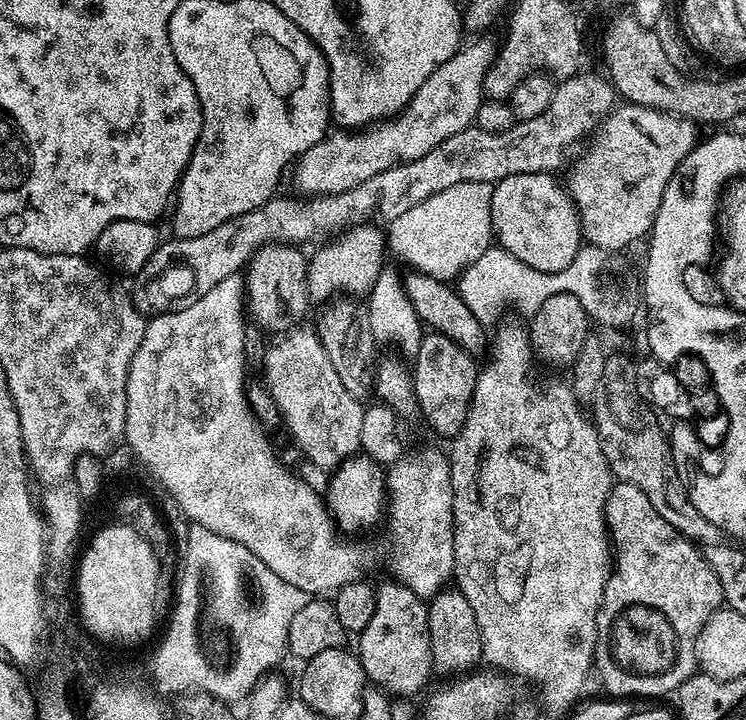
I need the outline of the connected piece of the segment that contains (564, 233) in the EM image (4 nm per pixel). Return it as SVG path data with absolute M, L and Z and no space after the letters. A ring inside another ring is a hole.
M547 172L508 175L492 189L491 224L497 243L540 271L556 272L568 267L584 242L576 204L556 178Z

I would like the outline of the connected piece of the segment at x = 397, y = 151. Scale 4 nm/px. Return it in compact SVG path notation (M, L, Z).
M476 38L473 44L465 43L461 47L459 52L456 52L452 57L449 58L442 66L438 66L438 70L434 70L434 74L430 74L430 78L426 78L426 82L422 82L422 86L418 91L412 95L412 100L404 107L403 112L399 112L397 116L393 116L386 120L381 120L369 127L362 128L359 130L332 130L329 131L328 135L324 136L314 146L310 146L310 150L306 150L298 157L294 164L294 172L296 168L296 184L301 188L301 193L307 194L308 196L318 195L338 195L342 194L346 190L354 190L354 186L358 186L362 182L366 182L370 178L374 178L374 174L382 174L382 170L390 170L390 166L401 162L407 162L409 160L417 160L422 158L422 154L430 154L430 150L434 150L434 146L438 146L442 142L446 142L446 138L450 138L454 134L458 134L462 130L473 127L476 115L480 109L480 105L484 103L486 97L484 94L484 79L486 74L492 68L492 63L496 61L496 54L498 51L497 41L484 40L488 38Z

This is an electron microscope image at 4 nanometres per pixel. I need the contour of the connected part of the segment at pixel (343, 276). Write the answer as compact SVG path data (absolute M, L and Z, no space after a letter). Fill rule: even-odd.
M372 222L353 224L315 250L317 252L311 253L308 262L308 298L312 302L328 302L341 294L363 297L371 291L380 272L386 268L386 232L383 227L375 228Z

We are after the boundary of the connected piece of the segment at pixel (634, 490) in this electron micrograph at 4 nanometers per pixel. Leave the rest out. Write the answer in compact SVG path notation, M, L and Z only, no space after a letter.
M613 483L604 503L604 521L614 549L614 563L602 600L606 600L608 612L628 602L646 602L670 616L680 638L680 658L670 670L670 694L675 693L680 684L697 671L696 639L702 626L706 626L708 619L724 604L722 582L718 582L718 574L714 574L707 555L687 536L674 530L674 526L650 506L650 498L646 498L638 486Z

